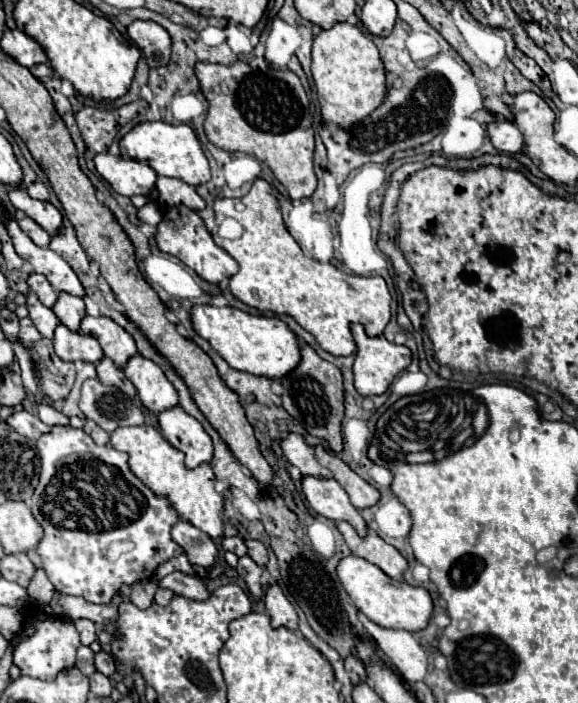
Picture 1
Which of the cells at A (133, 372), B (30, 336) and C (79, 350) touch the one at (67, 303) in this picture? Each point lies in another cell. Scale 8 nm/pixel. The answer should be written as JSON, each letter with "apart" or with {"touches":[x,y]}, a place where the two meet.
{"A":"apart","B":"apart","C":{"touches":[67,328]}}

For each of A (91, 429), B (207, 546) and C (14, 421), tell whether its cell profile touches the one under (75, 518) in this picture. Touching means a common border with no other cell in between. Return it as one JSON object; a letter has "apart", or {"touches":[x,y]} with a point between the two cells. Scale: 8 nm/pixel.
{"A":{"touches":[92,439]},"B":{"touches":[173,539]},"C":{"touches":[44,433]}}

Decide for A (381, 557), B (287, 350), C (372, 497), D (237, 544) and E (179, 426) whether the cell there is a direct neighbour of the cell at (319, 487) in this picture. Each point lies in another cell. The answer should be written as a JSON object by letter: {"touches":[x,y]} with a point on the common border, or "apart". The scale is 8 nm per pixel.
{"A":{"touches":[353,527]},"B":"apart","C":{"touches":[346,493]},"D":"apart","E":"apart"}

